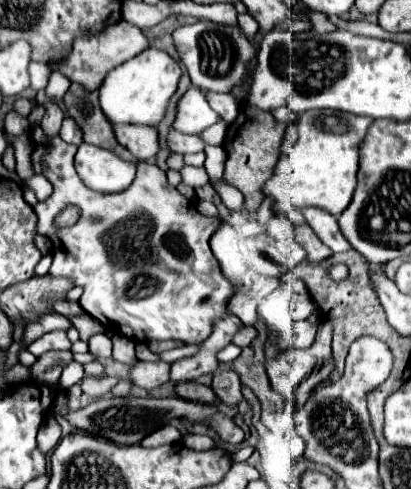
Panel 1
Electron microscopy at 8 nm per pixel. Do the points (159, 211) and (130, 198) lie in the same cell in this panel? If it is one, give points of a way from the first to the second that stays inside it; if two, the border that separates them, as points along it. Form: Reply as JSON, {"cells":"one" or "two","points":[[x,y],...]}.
{"cells":"one","points":[[145,202]]}

